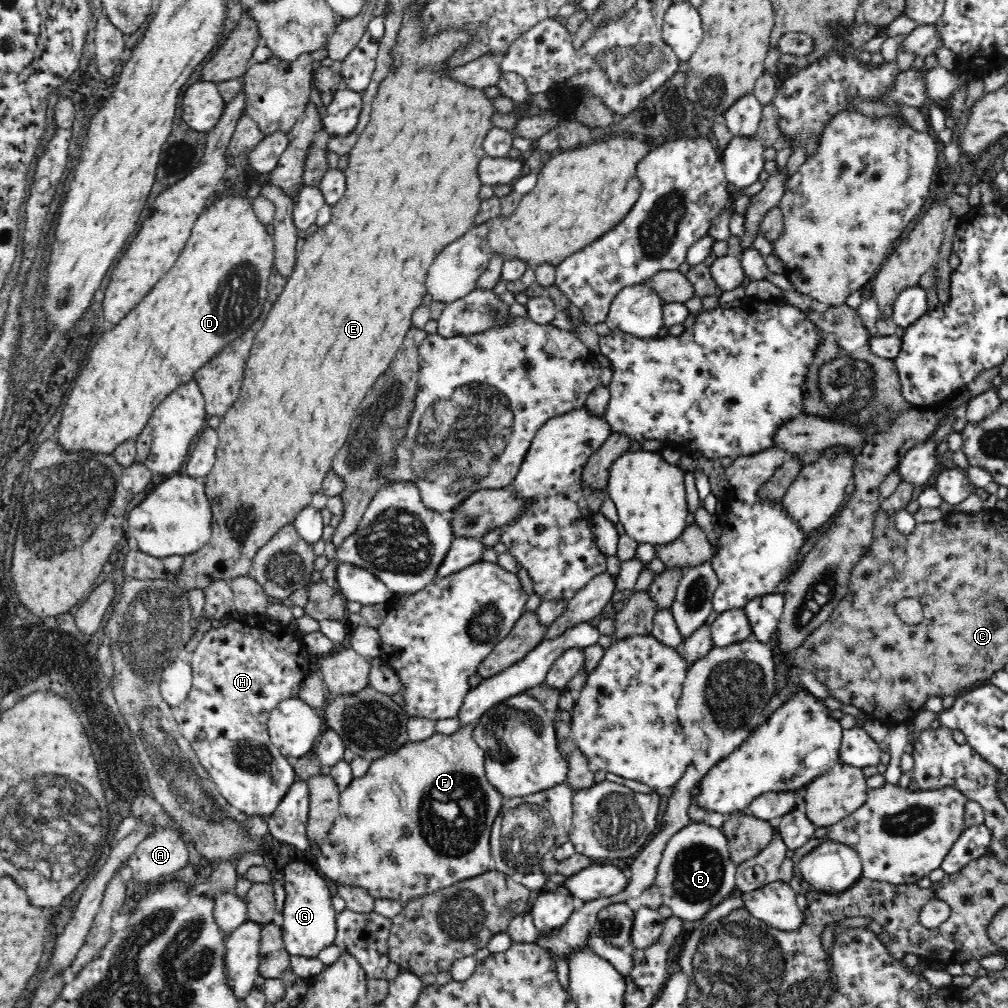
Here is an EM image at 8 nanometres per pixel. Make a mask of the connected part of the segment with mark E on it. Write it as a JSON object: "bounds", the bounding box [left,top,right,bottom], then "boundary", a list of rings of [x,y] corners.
{"bounds":[177,4,496,591],"boundary":[[[410,4],[405,11],[402,26],[400,26],[400,31],[398,34],[398,39],[396,42],[396,47],[392,50],[392,64],[390,64],[390,70],[388,70],[388,74],[386,74],[386,78],[380,82],[380,86],[378,86],[378,92],[374,97],[374,102],[371,111],[371,120],[365,126],[365,129],[360,133],[358,140],[355,142],[352,150],[349,150],[349,161],[347,168],[345,169],[346,172],[346,194],[336,203],[331,205],[331,219],[329,223],[326,225],[318,228],[318,230],[309,236],[306,239],[302,239],[299,244],[299,249],[296,254],[296,264],[294,265],[294,270],[292,274],[287,278],[286,284],[280,293],[280,296],[276,299],[276,302],[271,306],[272,310],[268,311],[266,318],[264,319],[264,324],[260,327],[260,332],[256,333],[254,339],[254,346],[251,346],[250,356],[246,362],[246,366],[244,369],[244,380],[242,382],[242,390],[239,392],[239,397],[234,401],[234,404],[231,406],[230,409],[227,410],[227,413],[221,418],[221,423],[217,428],[217,433],[219,436],[219,443],[218,449],[216,450],[216,461],[212,470],[207,474],[205,478],[205,494],[208,497],[209,503],[211,504],[212,509],[212,526],[211,526],[211,537],[208,541],[208,544],[205,544],[200,550],[197,550],[195,553],[187,554],[183,556],[183,563],[180,567],[180,570],[177,572],[177,581],[184,582],[184,588],[187,591],[196,590],[196,588],[206,589],[212,582],[216,582],[216,580],[225,580],[226,582],[230,583],[232,579],[247,576],[252,570],[252,560],[254,556],[256,556],[256,552],[258,552],[259,547],[264,546],[280,528],[286,525],[293,525],[295,517],[304,509],[307,508],[308,505],[311,504],[312,498],[321,491],[323,481],[326,479],[326,474],[328,474],[328,470],[330,470],[330,466],[332,466],[332,458],[336,456],[336,452],[344,446],[344,442],[346,442],[346,436],[348,436],[348,430],[350,430],[350,418],[354,418],[354,414],[356,414],[356,410],[358,410],[358,404],[362,402],[362,398],[364,398],[364,394],[370,390],[370,386],[376,382],[376,378],[384,372],[384,370],[388,370],[388,366],[392,362],[392,356],[396,354],[396,350],[398,350],[398,346],[402,344],[404,337],[407,335],[409,330],[412,328],[411,326],[411,318],[413,315],[414,310],[416,310],[420,305],[423,304],[423,298],[428,294],[427,288],[425,285],[426,282],[426,274],[428,274],[428,268],[430,268],[430,264],[432,261],[444,250],[444,246],[446,244],[450,244],[454,242],[460,236],[464,236],[466,232],[468,232],[468,228],[473,226],[472,222],[474,222],[474,216],[476,216],[477,212],[479,211],[480,205],[482,200],[478,196],[478,190],[480,190],[480,178],[478,178],[478,162],[484,158],[484,150],[482,150],[482,140],[486,136],[486,133],[494,127],[492,124],[492,116],[496,110],[494,109],[494,105],[492,105],[492,99],[487,97],[487,94],[483,91],[482,88],[472,88],[466,86],[463,82],[456,82],[455,78],[450,78],[449,74],[447,74],[447,70],[451,68],[447,68],[445,66],[445,60],[448,57],[451,57],[453,54],[456,54],[456,50],[462,50],[462,48],[466,48],[466,44],[470,44],[470,40],[472,37],[466,33],[466,29],[462,31],[458,31],[455,26],[448,26],[447,30],[443,32],[437,33],[434,37],[430,39],[426,39],[426,33],[424,33],[424,27],[422,16],[424,16],[424,8],[426,8],[426,4],[423,5],[421,12],[418,15],[414,15],[414,11],[412,11],[412,6],[416,6],[416,4]]]}

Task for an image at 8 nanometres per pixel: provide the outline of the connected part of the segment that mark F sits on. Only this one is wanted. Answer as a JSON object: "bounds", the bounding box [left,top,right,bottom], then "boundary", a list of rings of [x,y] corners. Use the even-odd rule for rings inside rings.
{"bounds":[316,725,504,904],"boundary":[[[462,725],[461,728],[450,735],[436,734],[430,738],[404,743],[398,750],[385,754],[382,758],[371,761],[368,772],[362,778],[355,778],[341,793],[340,816],[336,818],[334,826],[326,838],[318,845],[320,856],[316,858],[320,870],[328,878],[336,881],[338,886],[351,886],[367,890],[370,896],[375,899],[390,898],[390,900],[400,900],[402,904],[424,896],[432,894],[436,890],[448,888],[456,882],[474,878],[479,874],[490,871],[490,835],[494,819],[500,814],[504,796],[500,794],[485,775],[485,750],[475,741],[473,737],[473,727]]]}

